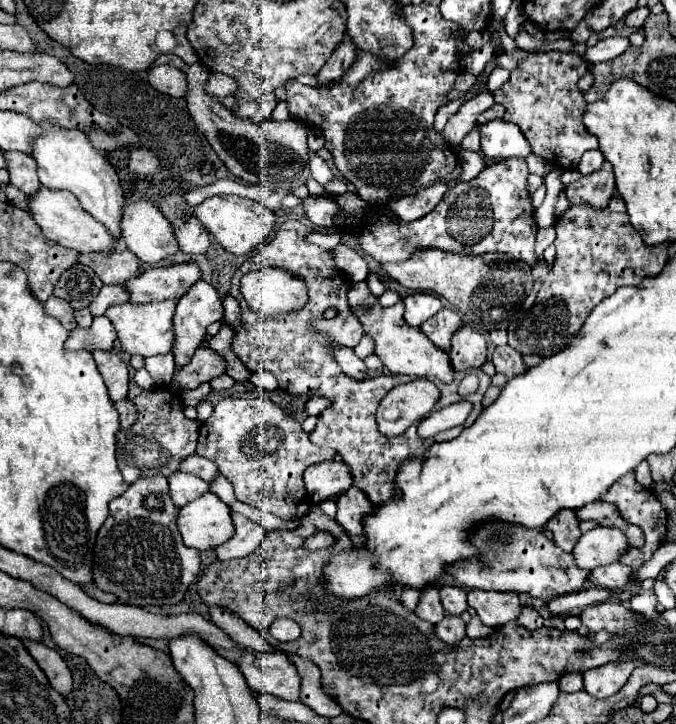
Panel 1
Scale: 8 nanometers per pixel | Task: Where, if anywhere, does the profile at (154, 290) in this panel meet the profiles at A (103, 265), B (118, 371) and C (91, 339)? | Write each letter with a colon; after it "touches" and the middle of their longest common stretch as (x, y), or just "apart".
A: touches (132, 277)
B: apart
C: apart

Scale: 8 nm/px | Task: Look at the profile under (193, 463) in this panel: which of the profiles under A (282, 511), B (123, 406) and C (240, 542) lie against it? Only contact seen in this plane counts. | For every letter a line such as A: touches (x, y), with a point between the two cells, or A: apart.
A: touches (208, 459)
B: apart
C: apart

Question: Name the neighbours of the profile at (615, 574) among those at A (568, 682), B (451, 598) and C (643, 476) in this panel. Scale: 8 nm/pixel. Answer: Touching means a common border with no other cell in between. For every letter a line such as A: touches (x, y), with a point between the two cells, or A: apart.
A: apart
B: apart
C: apart

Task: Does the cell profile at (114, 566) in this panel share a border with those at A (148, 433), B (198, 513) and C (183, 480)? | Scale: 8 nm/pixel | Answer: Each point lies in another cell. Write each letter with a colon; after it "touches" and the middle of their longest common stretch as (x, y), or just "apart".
A: touches (148, 475)
B: touches (181, 535)
C: touches (170, 494)

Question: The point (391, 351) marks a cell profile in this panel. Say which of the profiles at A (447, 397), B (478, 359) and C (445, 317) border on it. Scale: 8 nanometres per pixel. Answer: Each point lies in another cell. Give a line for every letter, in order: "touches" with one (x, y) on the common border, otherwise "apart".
A: touches (448, 383)
B: touches (450, 362)
C: touches (432, 341)

